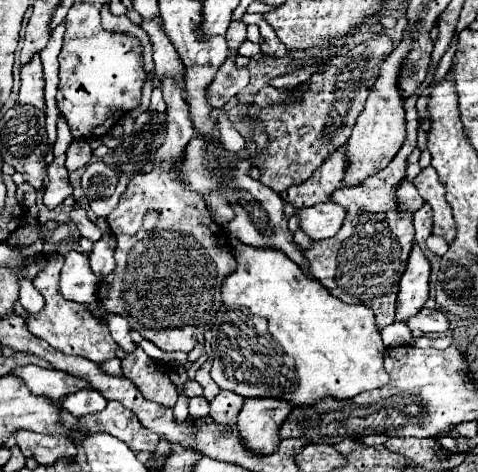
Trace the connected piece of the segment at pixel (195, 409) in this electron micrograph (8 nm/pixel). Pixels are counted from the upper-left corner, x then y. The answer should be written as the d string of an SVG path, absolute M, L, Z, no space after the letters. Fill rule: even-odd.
M191 399L189 401L189 413L193 419L201 419L201 417L207 417L209 415L209 401L207 399Z

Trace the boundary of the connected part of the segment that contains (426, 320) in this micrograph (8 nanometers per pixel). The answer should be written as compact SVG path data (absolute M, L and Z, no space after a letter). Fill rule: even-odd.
M423 307L417 315L413 315L411 319L407 319L405 323L411 331L421 329L423 333L441 333L449 329L449 319L445 317L445 313L435 311L435 309L427 309Z

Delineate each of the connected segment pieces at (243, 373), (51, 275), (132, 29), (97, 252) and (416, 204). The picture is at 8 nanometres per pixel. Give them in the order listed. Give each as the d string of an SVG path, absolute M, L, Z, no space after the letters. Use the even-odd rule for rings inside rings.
M231 237L229 245L235 257L235 271L227 275L221 285L221 309L217 323L211 327L213 339L213 369L211 377L219 389L235 391L243 397L283 397L293 405L313 403L321 397L351 399L357 393L383 387L389 375L383 369L385 345L375 315L365 305L347 305L327 291L317 279L303 273L303 269L287 259L279 249L245 247ZM241 307L253 317L241 317ZM259 319L267 321L269 333L259 333Z
M51 255L47 267L33 281L35 289L45 297L45 307L37 315L29 315L29 319L27 319L29 331L33 335L45 339L53 349L57 349L57 351L61 351L65 355L71 355L71 341L73 341L73 343L81 343L81 347L77 347L81 351L77 351L77 353L75 353L75 345L73 345L73 355L83 355L83 357L93 359L93 361L113 359L117 355L119 345L113 341L113 337L111 337L111 333L107 329L107 323L99 321L81 303L67 301L67 299L63 299L59 295L59 271L61 271L61 265L63 265L63 257L61 255Z
M105 3L103 9L101 9L101 21L103 21L103 29L107 29L107 31L117 31L117 33L129 33L129 35L135 35L135 37L141 41L141 45L143 45L143 59L145 59L145 71L147 71L147 73L153 73L155 87L159 87L159 81L157 81L157 77L155 77L153 59L151 59L151 55L153 55L153 51L151 51L151 41L149 41L147 33L145 33L139 25L135 25L129 17L125 17L125 15L113 15L111 9L109 9L109 3Z
M105 233L99 241L95 241L89 259L91 259L91 269L97 275L97 279L105 279L115 269L113 253L115 253L115 237L111 233Z
M403 179L403 183L399 185L397 197L399 197L399 205L401 205L403 209L409 209L409 211L417 211L417 209L423 205L423 199L421 199L421 195L417 193L415 185L413 185L411 181L407 181L407 179Z

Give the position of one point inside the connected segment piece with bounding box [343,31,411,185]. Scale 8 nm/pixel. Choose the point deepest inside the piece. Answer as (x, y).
(380, 130)

